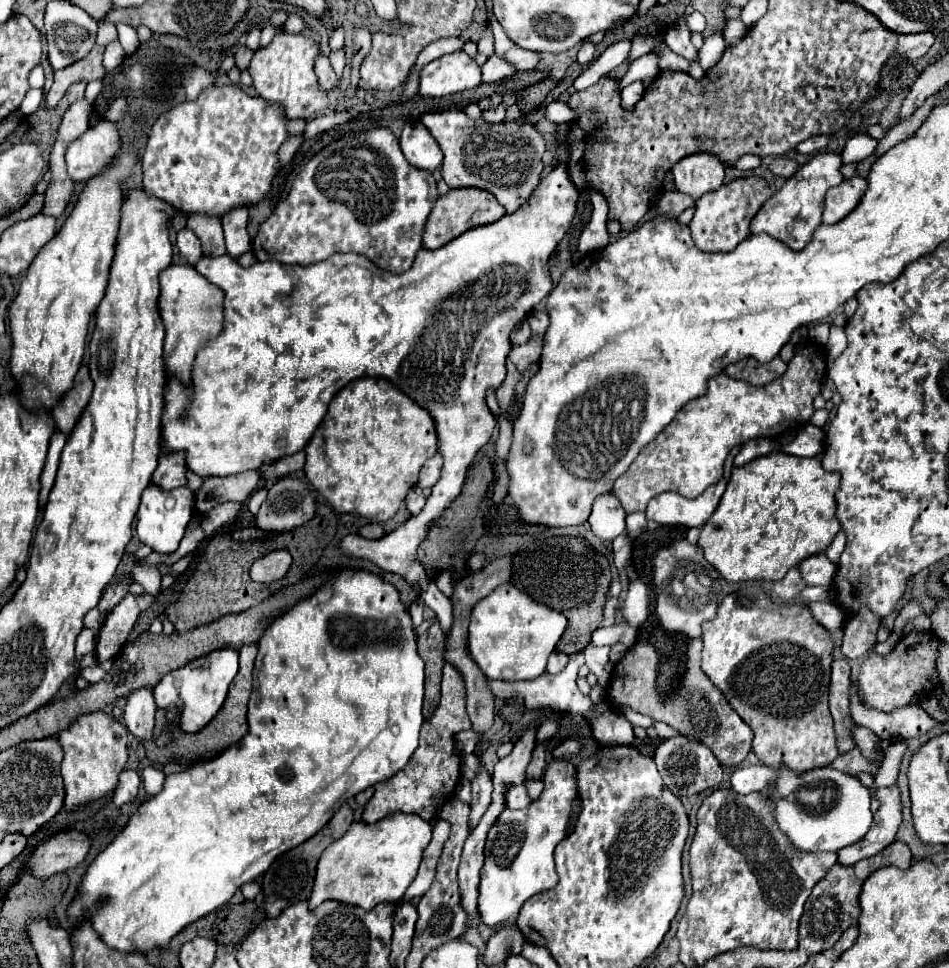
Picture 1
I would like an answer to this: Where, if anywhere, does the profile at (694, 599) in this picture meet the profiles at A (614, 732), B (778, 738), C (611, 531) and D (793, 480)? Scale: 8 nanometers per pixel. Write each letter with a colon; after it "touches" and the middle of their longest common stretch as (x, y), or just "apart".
A: apart
B: touches (711, 618)
C: apart
D: touches (709, 562)

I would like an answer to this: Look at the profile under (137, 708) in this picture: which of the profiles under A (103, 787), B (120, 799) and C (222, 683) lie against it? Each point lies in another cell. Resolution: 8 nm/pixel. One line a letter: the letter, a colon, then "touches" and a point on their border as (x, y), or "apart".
A: touches (125, 727)
B: apart
C: touches (153, 699)

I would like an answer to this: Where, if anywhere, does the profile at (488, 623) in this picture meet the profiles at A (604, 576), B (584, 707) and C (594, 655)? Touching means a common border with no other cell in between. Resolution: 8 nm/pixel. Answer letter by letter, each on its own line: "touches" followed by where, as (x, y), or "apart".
A: touches (546, 606)
B: touches (517, 681)
C: apart

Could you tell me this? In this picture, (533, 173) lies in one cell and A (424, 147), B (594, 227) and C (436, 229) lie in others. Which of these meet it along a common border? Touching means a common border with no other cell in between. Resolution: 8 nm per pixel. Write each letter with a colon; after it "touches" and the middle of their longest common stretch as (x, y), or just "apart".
A: touches (437, 143)
B: apart
C: touches (485, 191)

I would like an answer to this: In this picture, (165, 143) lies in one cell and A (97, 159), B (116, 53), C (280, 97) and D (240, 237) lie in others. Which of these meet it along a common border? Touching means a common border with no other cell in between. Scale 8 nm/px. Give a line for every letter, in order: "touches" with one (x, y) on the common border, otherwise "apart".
A: apart
B: apart
C: touches (273, 104)
D: touches (233, 208)

